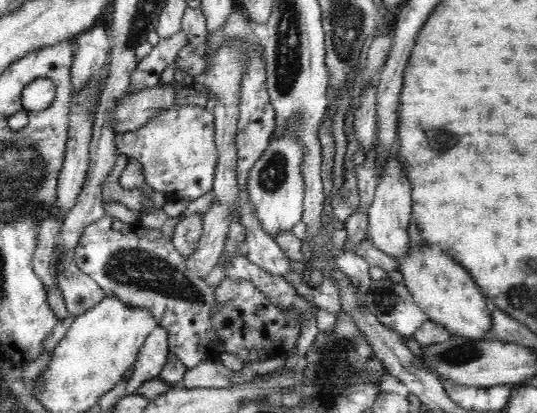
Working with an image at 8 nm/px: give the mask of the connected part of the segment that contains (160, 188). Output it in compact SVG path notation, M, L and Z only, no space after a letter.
M176 106L158 114L156 120L150 120L138 132L124 132L116 134L116 146L120 156L140 160L144 170L144 186L150 190L132 188L126 192L112 192L112 176L104 190L106 202L120 202L126 206L138 220L146 218L154 212L156 202L152 192L162 194L164 200L198 200L210 190L214 190L216 168L218 168L218 144L216 144L216 126L214 114L200 106Z

